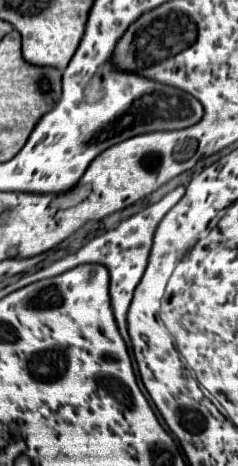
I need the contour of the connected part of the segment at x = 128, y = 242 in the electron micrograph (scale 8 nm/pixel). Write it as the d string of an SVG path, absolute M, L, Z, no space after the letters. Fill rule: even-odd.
M177 187L175 191L171 191L169 195L165 195L159 203L149 205L147 209L139 211L137 215L121 221L121 225L117 229L111 229L111 231L95 237L85 247L81 247L75 255L69 255L69 257L65 257L61 261L55 261L53 265L37 271L33 275L25 275L17 283L21 287L25 287L25 285L31 285L31 283L41 281L41 279L57 277L57 275L61 275L61 273L65 273L65 271L69 271L69 269L73 269L77 265L83 265L83 263L101 263L101 265L105 265L109 269L109 273L111 273L111 303L113 303L113 313L115 313L115 319L117 319L121 335L127 339L127 309L129 309L129 303L133 299L133 291L135 291L137 283L141 281L145 269L147 269L147 261L149 261L149 253L151 253L155 229L161 223L161 219L169 213L169 209L175 207L181 201L183 195L185 195L185 187Z

